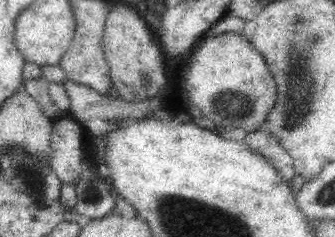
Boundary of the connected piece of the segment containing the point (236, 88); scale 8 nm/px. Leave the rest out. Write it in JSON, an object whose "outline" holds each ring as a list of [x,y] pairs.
{"outline":[[[225,33],[204,39],[187,61],[185,89],[195,113],[215,119],[224,132],[241,127],[245,133],[261,128],[277,101],[277,86],[263,55],[243,33]]]}

